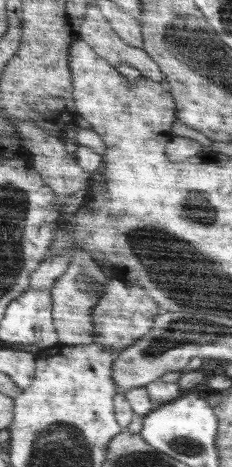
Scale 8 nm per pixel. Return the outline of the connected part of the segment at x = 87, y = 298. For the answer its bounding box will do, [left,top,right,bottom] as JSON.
[50,253,101,346]

